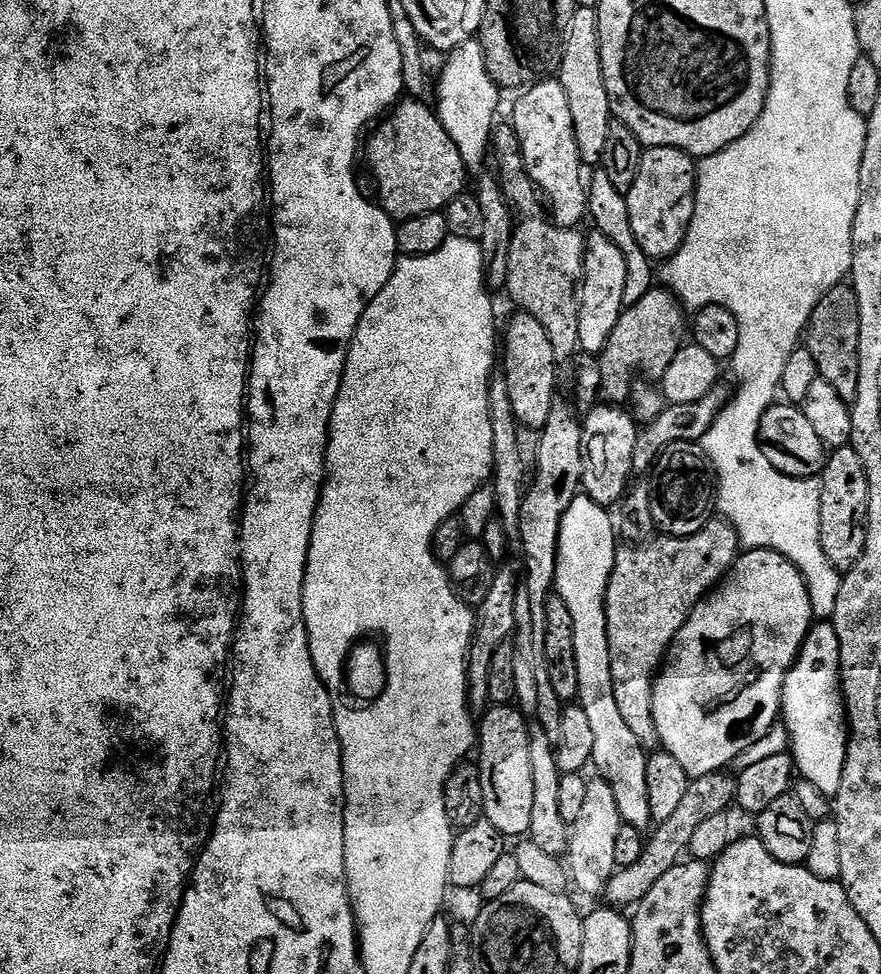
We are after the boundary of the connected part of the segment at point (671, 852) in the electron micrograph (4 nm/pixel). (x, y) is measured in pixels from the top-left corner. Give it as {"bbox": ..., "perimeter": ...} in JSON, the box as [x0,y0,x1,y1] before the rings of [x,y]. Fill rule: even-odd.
{"bbox":[602,771,736,910],"perimeter":[[[727,771],[715,772],[695,777],[689,783],[686,795],[677,807],[675,814],[666,818],[666,822],[656,824],[651,833],[653,836],[647,837],[642,850],[642,858],[638,858],[638,862],[634,862],[634,866],[626,866],[613,872],[612,877],[608,879],[608,885],[605,886],[602,896],[603,899],[608,899],[605,901],[611,907],[617,910],[628,910],[639,904],[642,898],[646,898],[646,894],[650,894],[650,886],[654,886],[654,882],[658,882],[658,878],[662,878],[662,874],[666,874],[666,870],[675,866],[687,853],[690,838],[694,838],[694,830],[698,830],[698,826],[702,826],[702,822],[714,818],[714,814],[727,813],[728,807],[730,809],[733,807],[736,799],[736,776],[728,775]]]}

